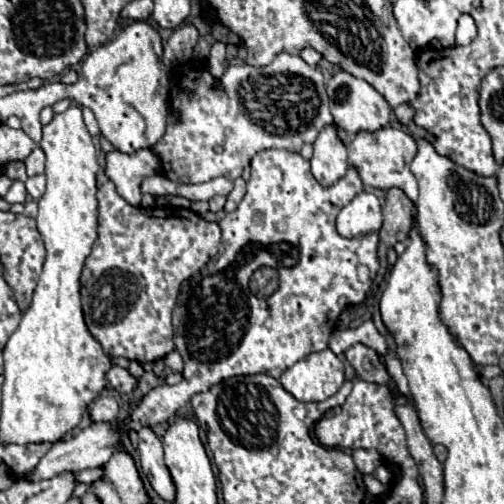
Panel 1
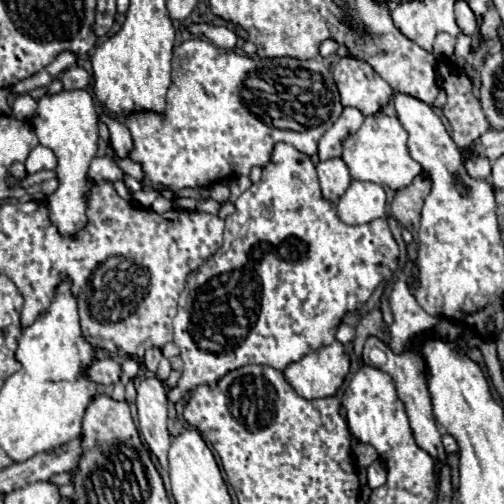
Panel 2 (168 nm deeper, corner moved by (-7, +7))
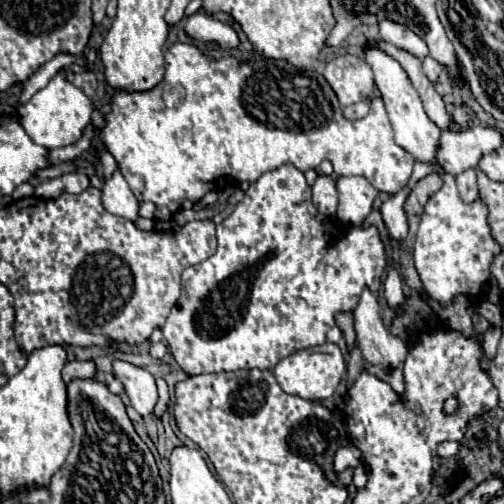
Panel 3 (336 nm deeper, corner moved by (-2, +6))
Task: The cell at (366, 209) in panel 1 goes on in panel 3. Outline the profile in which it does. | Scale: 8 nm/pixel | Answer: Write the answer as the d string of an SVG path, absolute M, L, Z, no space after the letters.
M337 177L337 191L337 219L349 225L361 225L367 219L379 193L365 177Z

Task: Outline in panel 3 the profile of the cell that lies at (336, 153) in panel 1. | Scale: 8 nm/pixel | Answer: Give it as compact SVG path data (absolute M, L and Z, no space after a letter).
M319 175L313 183L313 203L319 213L333 217L337 209L337 185L333 175Z

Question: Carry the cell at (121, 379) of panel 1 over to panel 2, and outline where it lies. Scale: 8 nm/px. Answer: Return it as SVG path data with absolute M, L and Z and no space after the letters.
M112 358L94 360L84 372L96 384L114 384L120 380L120 364Z

